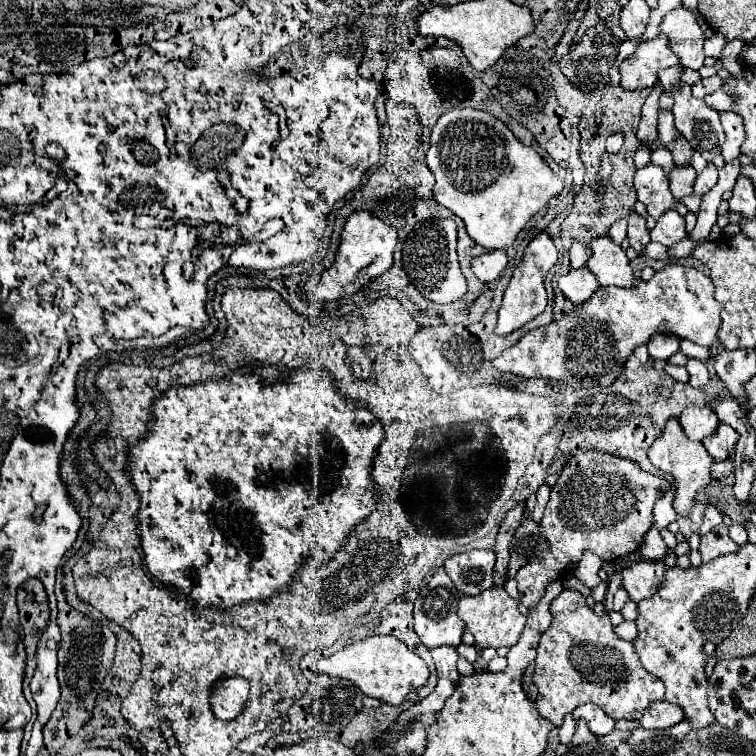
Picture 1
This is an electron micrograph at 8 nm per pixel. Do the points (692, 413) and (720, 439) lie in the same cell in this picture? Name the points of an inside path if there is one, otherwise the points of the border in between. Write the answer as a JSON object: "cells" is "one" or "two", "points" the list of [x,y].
{"cells":"two","points":[[702,442],[707,436],[713,434],[713,432],[717,429]]}

